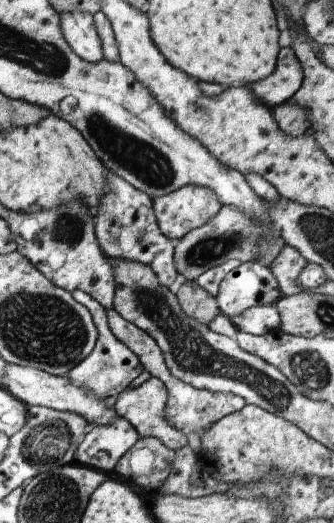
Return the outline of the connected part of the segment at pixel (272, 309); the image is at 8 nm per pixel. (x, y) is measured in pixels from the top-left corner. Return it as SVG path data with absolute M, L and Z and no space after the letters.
M275 304L254 306L232 318L236 329L257 336L266 335L267 331L279 329L281 322Z

